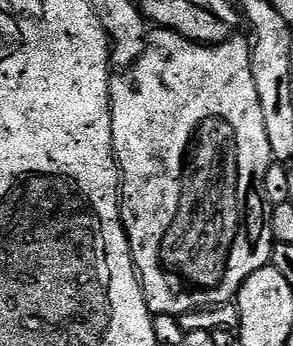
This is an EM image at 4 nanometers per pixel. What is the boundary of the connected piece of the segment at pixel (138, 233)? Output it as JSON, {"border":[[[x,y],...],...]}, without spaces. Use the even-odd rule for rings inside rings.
{"border":[[[154,28],[148,34],[143,55],[130,69],[118,72],[109,82],[111,103],[111,131],[113,154],[119,166],[119,196],[121,199],[121,222],[133,253],[133,266],[141,278],[141,290],[150,313],[180,318],[181,313],[193,313],[208,305],[225,305],[236,298],[247,275],[255,275],[263,266],[270,264],[273,255],[273,232],[269,222],[270,210],[265,200],[265,176],[274,160],[264,127],[263,110],[255,80],[251,75],[251,45],[236,35],[230,35],[216,45],[197,44],[176,33],[174,29]]]}

